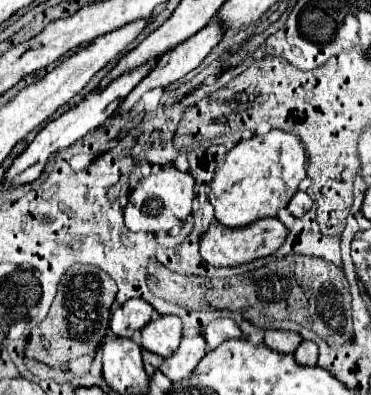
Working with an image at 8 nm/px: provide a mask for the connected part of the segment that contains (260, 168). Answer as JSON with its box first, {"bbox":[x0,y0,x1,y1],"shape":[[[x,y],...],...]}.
{"bbox":[209,130,307,228],"shape":[[[271,130],[263,136],[255,134],[249,140],[237,142],[227,154],[225,162],[217,166],[209,202],[215,208],[215,218],[229,228],[251,224],[265,216],[277,216],[297,192],[299,182],[307,176],[305,148],[299,136],[283,130]]]}

